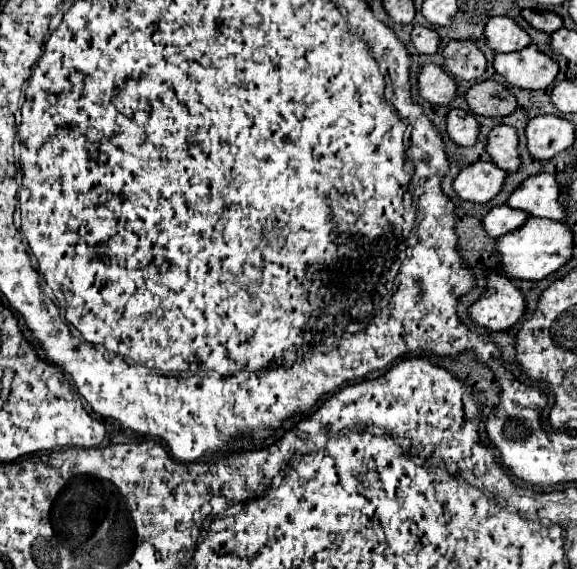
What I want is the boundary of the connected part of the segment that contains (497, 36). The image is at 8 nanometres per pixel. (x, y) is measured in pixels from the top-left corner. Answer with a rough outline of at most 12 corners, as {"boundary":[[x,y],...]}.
{"boundary":[[491,17],[489,47],[527,47],[531,37],[511,17]]}

